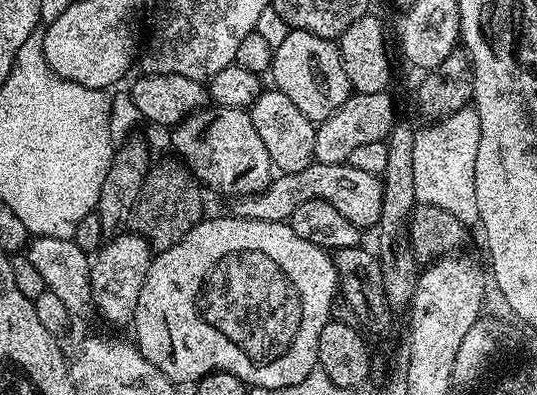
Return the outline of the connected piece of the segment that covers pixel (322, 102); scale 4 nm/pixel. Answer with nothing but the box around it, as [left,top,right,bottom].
[269,29,352,124]

